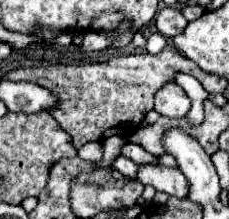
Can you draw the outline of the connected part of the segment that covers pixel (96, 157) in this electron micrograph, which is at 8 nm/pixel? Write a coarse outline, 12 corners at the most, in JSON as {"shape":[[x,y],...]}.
{"shape":[[89,142],[78,151],[81,159],[98,163],[102,159],[102,144]]}

